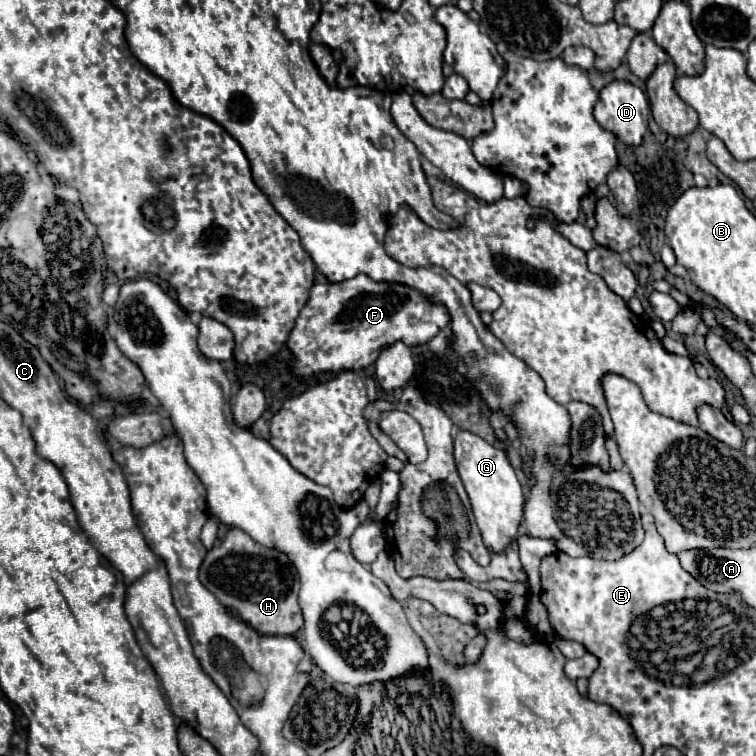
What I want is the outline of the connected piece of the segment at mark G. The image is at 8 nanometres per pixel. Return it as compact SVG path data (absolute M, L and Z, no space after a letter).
M464 429L454 431L454 461L460 479L466 487L466 493L470 497L472 513L484 537L484 545L500 553L510 545L512 537L518 535L518 527L524 511L524 491L516 477L516 471L510 465L504 449L498 449L488 441L484 441L482 437Z

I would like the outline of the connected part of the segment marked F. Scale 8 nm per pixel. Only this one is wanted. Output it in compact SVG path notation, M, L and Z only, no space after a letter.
M356 275L354 279L340 281L340 283L326 283L326 285L314 285L308 297L308 303L300 311L300 317L288 337L288 347L294 353L294 373L298 377L312 377L320 371L362 371L368 365L372 365L380 353L382 347L404 341L406 345L424 345L432 337L436 337L446 325L450 323L448 309L442 303L432 303L426 299L420 291L398 285L398 283L386 283L386 281L372 281L368 275Z

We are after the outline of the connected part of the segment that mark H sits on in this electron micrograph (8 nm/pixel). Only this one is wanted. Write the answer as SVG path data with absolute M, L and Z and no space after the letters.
M230 529L220 547L212 547L200 565L200 583L214 597L252 629L264 635L294 635L302 625L298 607L298 573L292 561L276 551L256 543L240 529Z

